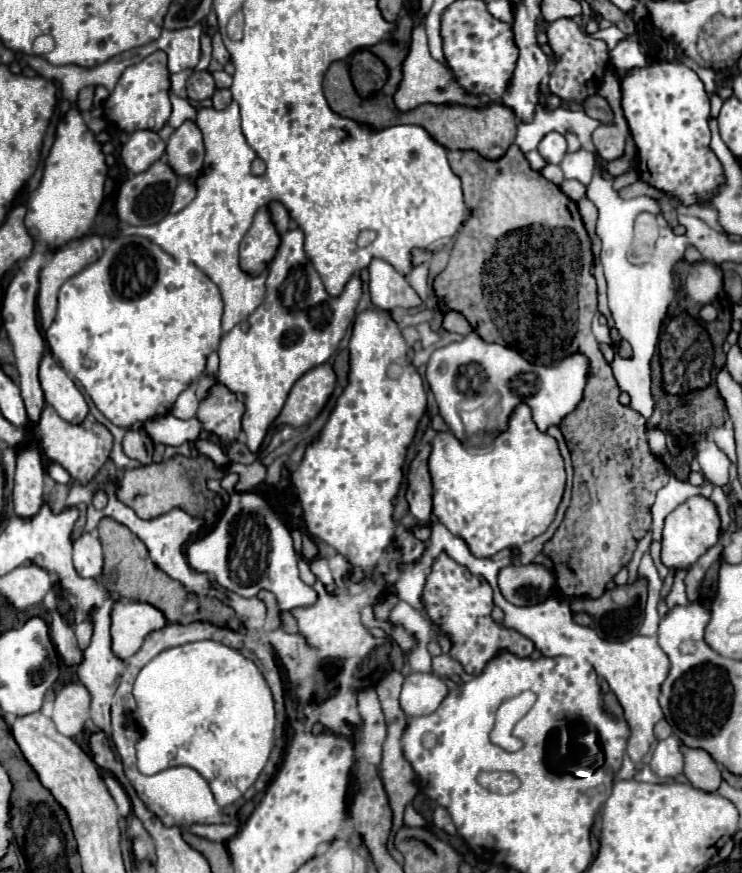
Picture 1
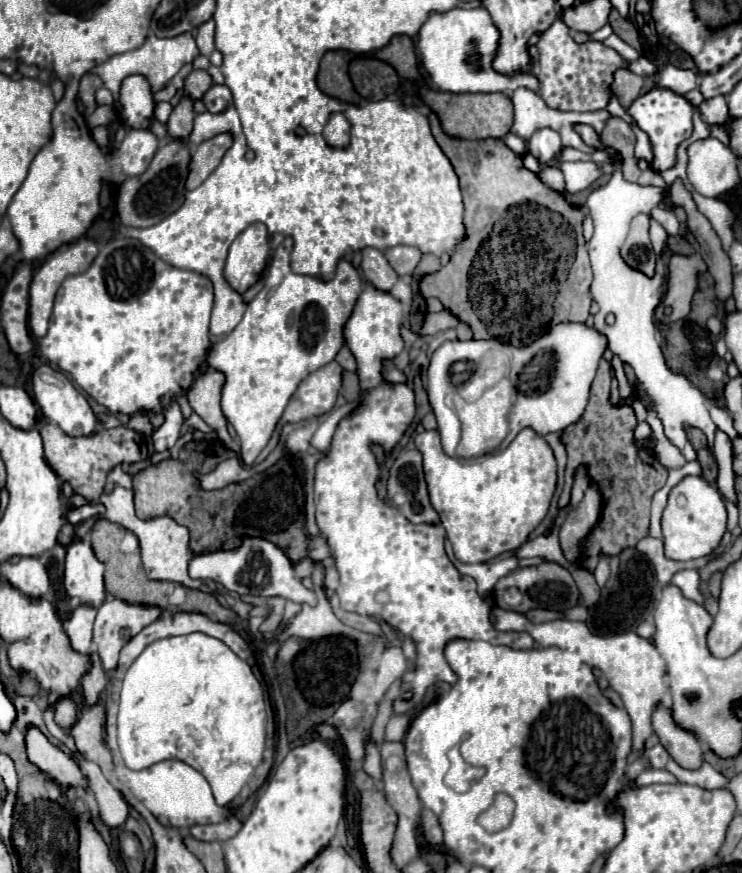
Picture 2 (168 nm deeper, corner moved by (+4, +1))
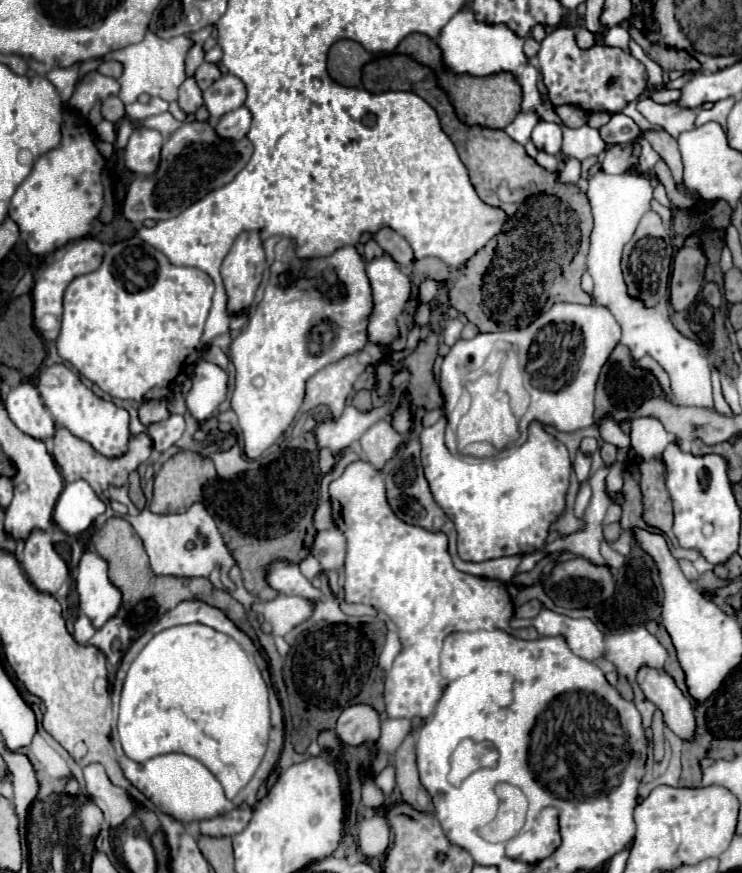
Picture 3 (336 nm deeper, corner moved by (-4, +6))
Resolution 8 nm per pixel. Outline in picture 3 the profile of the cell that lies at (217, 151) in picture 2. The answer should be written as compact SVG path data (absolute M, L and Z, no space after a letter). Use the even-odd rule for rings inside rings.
M240 106L238 110L232 110L228 114L224 114L218 124L216 124L216 134L218 136L226 136L226 138L234 138L234 140L242 140L248 134L252 122L252 114L248 112L246 106Z

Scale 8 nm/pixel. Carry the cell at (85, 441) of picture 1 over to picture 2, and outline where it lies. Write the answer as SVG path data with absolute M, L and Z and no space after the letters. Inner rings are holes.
M46 421L40 425L40 435L44 439L44 453L46 453L48 465L54 469L60 481L70 483L70 487L78 495L82 495L88 503L96 503L98 497L102 495L110 469L124 463L136 463L136 461L142 461L142 457L144 459L148 457L146 439L134 429L124 425L116 429L100 429L98 433L86 435L86 437L68 437L60 427Z

